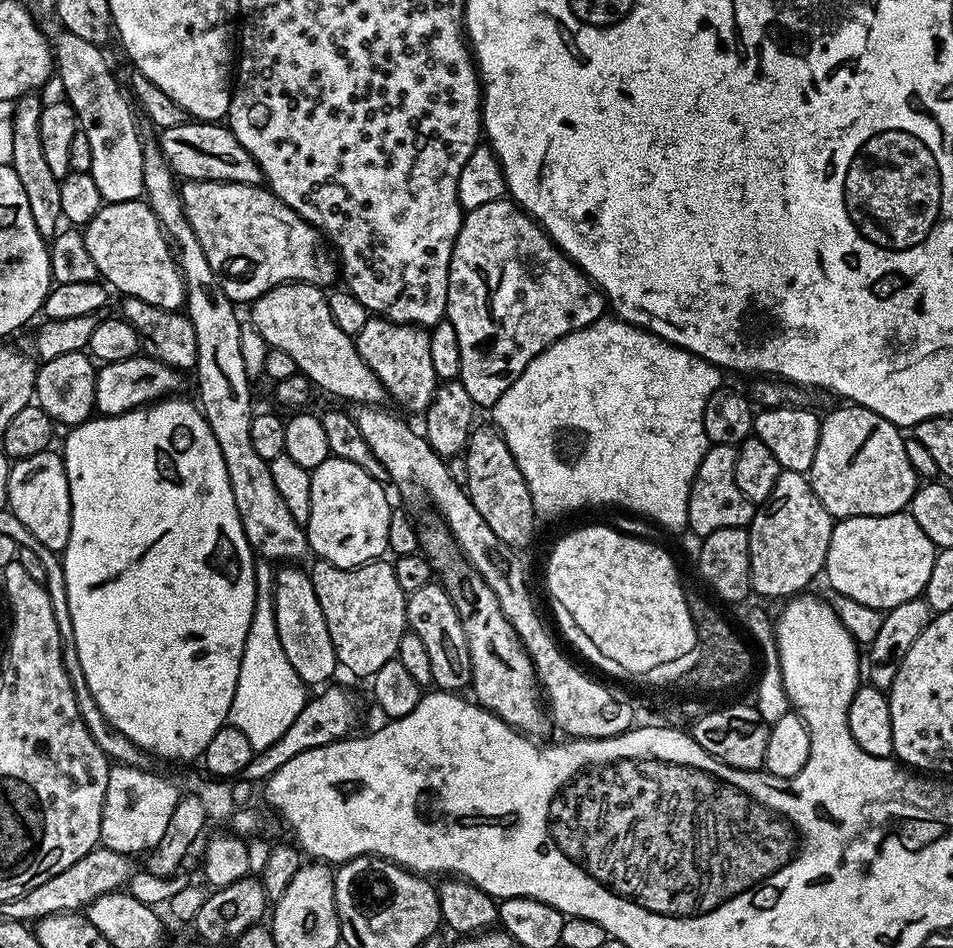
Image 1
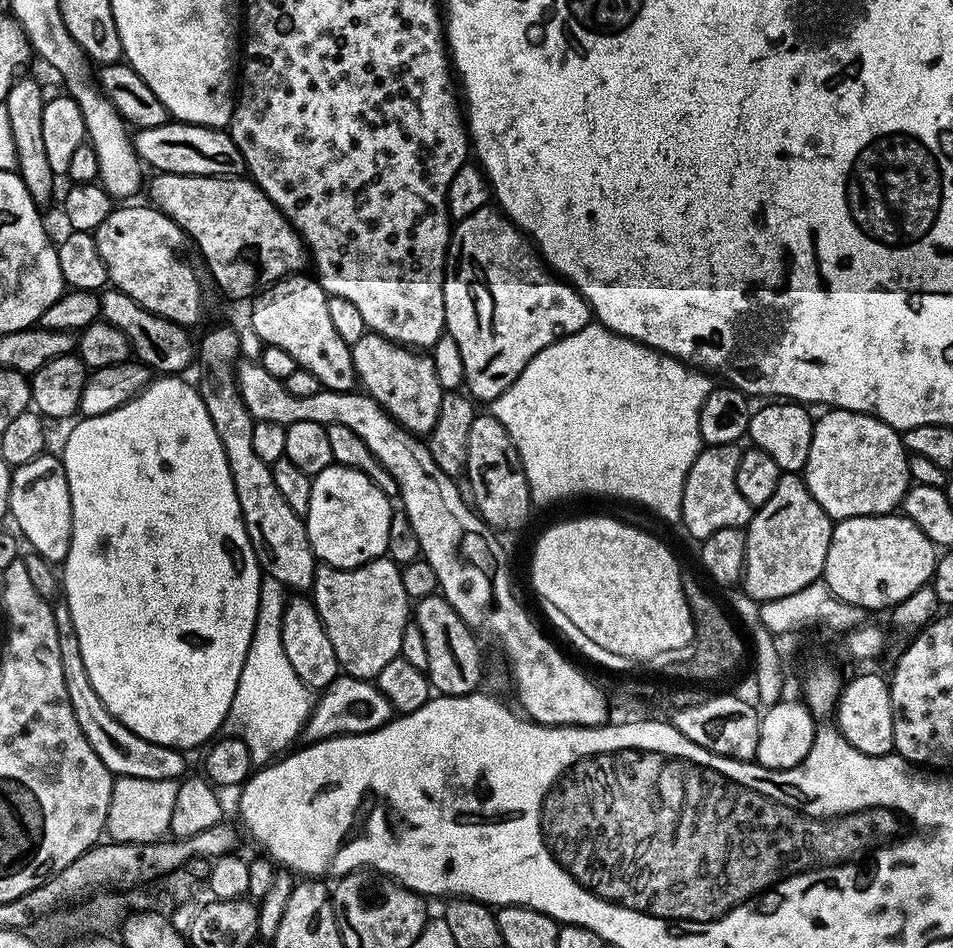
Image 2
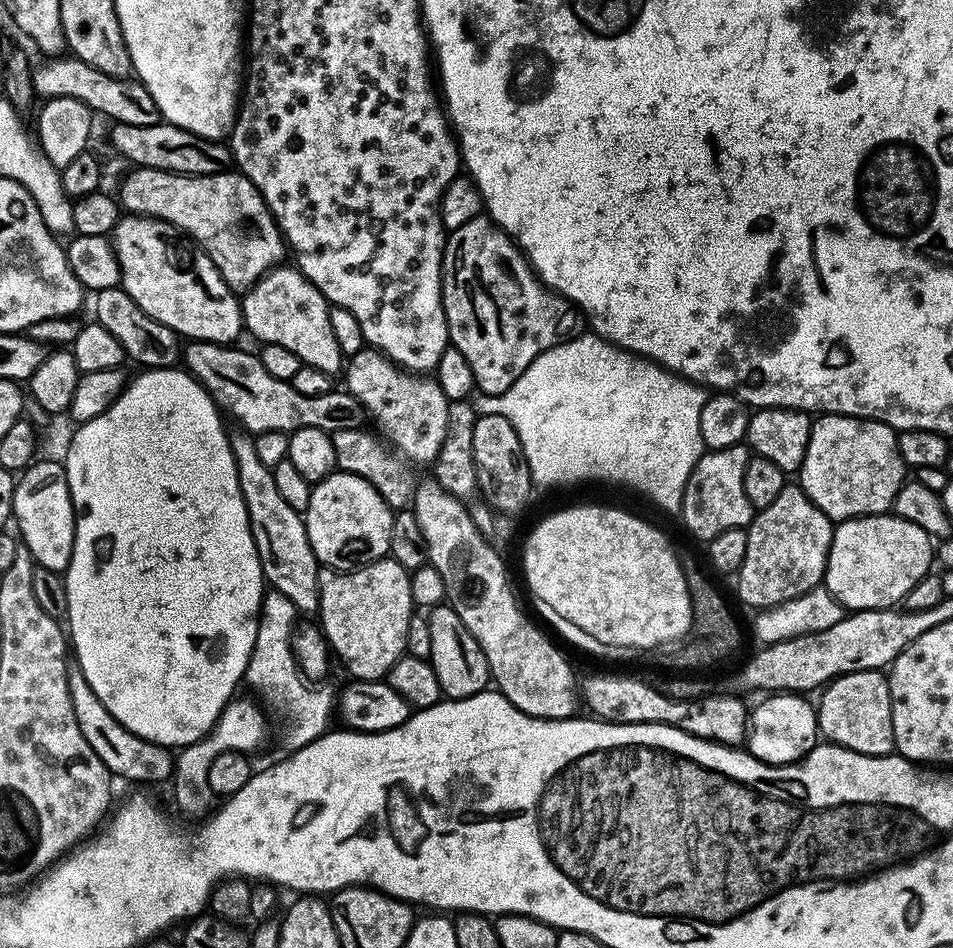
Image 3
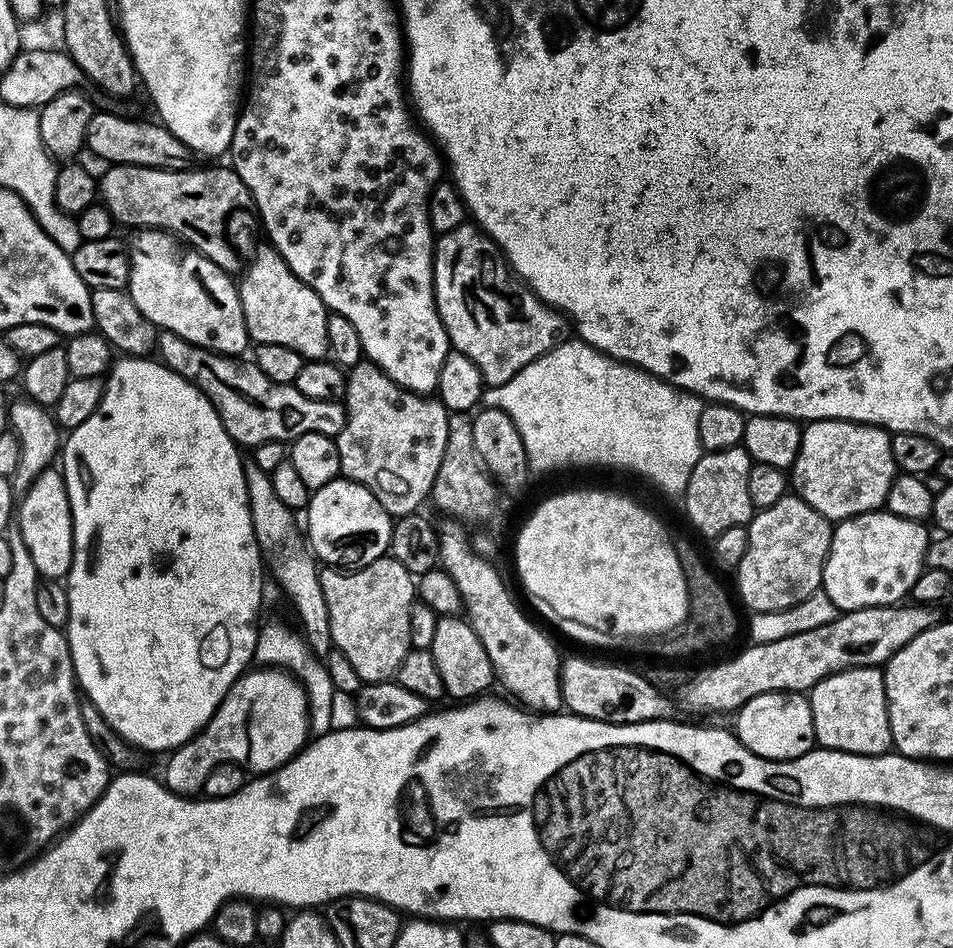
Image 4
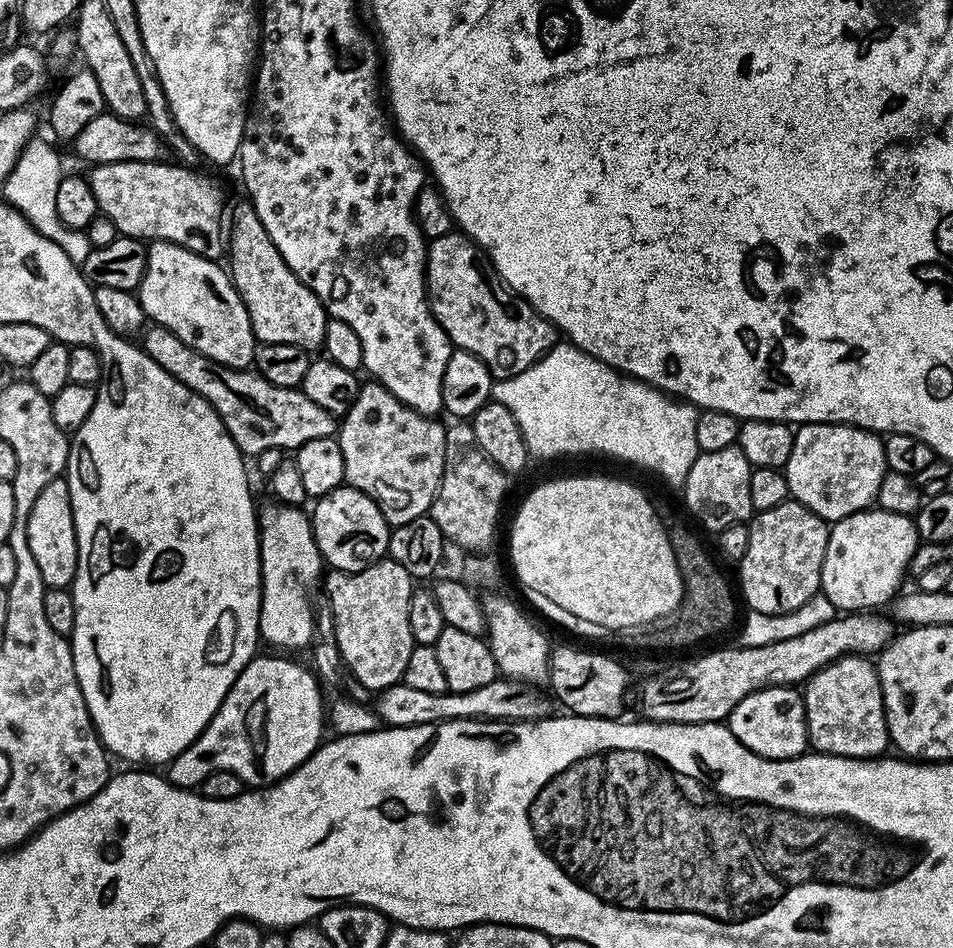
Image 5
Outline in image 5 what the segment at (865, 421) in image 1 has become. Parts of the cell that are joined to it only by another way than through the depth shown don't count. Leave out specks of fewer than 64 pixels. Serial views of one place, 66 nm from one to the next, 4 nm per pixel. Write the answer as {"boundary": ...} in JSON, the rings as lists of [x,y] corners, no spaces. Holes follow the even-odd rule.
{"boundary":[[[801,424],[795,433],[794,450],[790,450],[790,458],[782,469],[791,499],[829,522],[863,512],[875,501],[878,486],[882,486],[882,478],[888,467],[884,457],[884,442],[877,433],[855,428],[852,424]]]}

